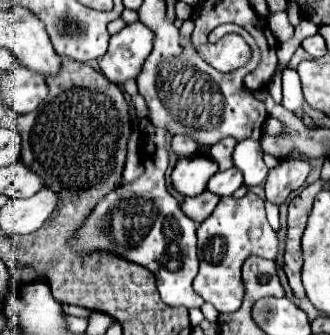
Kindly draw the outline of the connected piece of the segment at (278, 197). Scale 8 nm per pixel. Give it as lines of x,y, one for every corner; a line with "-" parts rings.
280,158
278,166
268,172
266,178
266,198
274,204
286,202
288,194
302,186
310,172
310,164
300,158

